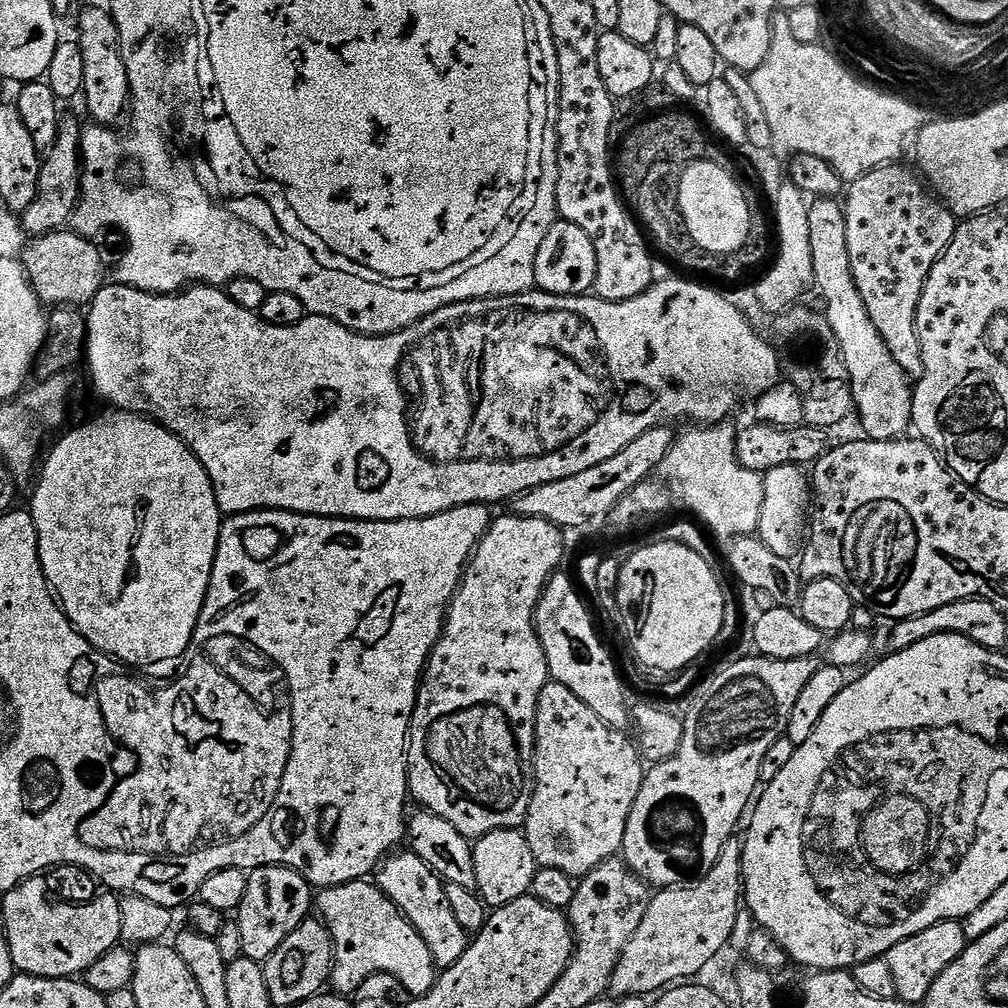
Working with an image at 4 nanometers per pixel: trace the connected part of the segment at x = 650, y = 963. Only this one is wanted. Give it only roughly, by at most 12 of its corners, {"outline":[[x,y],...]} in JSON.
{"outline":[[732,836],[695,882],[661,888],[612,975],[611,995],[694,978],[742,911]]}

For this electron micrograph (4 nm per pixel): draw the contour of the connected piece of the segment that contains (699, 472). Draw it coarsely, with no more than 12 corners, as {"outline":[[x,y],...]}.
{"outline":[[738,426],[681,435],[658,469],[713,537],[753,535],[764,476]]}

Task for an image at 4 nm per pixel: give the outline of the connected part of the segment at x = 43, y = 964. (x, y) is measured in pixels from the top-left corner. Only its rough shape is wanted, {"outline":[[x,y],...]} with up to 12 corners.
{"outline":[[61,866],[3,893],[13,969],[79,977],[121,943],[121,897]]}

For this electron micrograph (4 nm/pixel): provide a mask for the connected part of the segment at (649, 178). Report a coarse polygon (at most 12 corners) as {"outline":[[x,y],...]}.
{"outline":[[680,111],[637,123],[619,191],[651,243],[688,272],[740,280],[759,262],[699,248],[678,207],[680,173],[721,145]]}

